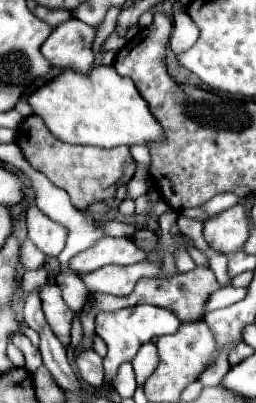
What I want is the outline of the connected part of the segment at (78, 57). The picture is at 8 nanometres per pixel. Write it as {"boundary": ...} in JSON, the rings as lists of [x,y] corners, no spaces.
{"boundary":[[[71,18],[47,36],[41,44],[41,54],[57,68],[71,68],[79,72],[89,72],[93,68],[93,44],[95,28]]]}

